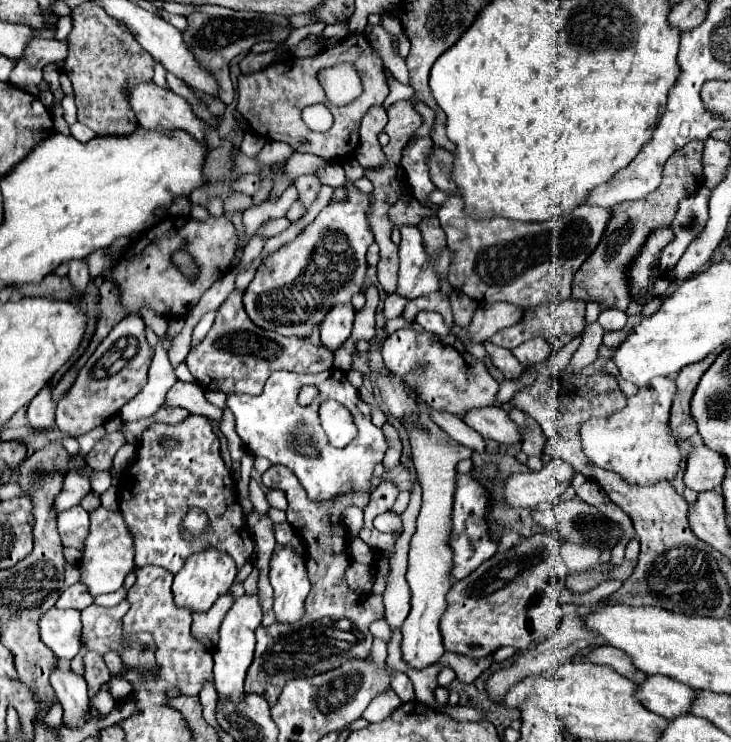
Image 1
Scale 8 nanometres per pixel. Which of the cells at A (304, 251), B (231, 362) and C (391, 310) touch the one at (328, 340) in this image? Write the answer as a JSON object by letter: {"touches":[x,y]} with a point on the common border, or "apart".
{"A":{"touches":[331,310]},"B":{"touches":[327,348]},"C":"apart"}

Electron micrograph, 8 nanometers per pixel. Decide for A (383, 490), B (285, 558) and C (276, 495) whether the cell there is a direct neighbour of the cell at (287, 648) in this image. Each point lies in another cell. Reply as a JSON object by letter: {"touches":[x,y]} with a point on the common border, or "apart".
{"A":{"touches":[368,502]},"B":{"touches":[304,599]},"C":{"touches":[284,494]}}

